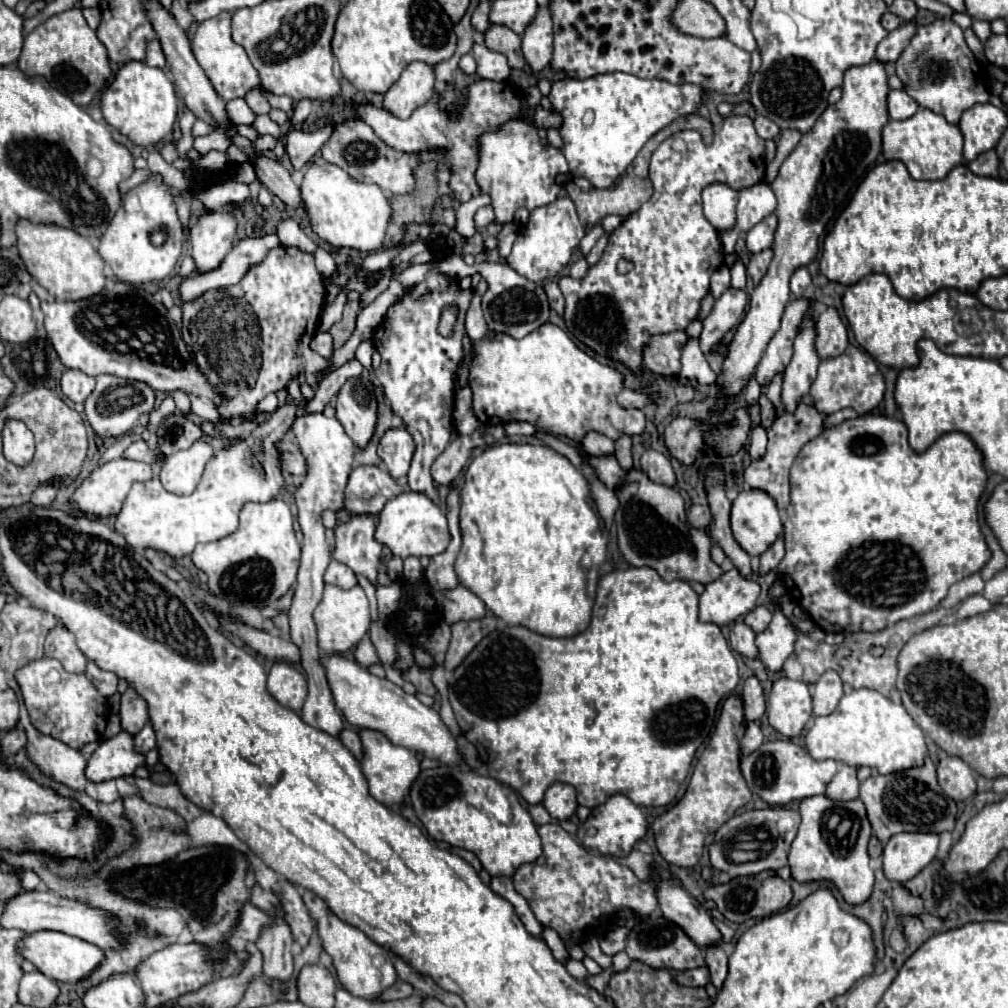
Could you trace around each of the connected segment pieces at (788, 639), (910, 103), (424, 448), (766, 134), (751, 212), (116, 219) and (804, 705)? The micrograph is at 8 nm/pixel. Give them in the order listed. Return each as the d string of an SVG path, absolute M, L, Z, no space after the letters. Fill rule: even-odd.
M779 604L774 609L771 624L767 626L767 630L757 634L755 644L759 648L759 660L767 666L767 670L779 672L783 668L783 662L795 652L797 630L783 614Z
M889 90L887 108L889 108L889 118L891 120L911 118L919 110L917 102L913 98L909 98L905 90Z
M429 274L421 284L407 290L405 296L389 308L385 322L373 336L375 348L381 352L381 366L377 378L385 390L385 400L391 410L403 418L409 434L417 444L407 486L413 492L429 496L441 504L437 484L431 478L431 464L449 444L453 430L453 404L455 404L455 372L463 360L463 320L469 306L471 290L461 290L455 278L443 274ZM445 308L457 308L457 324L451 336L439 334L439 320Z
M761 114L755 118L755 130L757 130L757 134L759 134L763 140L777 138L779 132L781 132L775 122L771 122L769 118L765 118L765 116L761 116Z
M757 184L751 188L743 188L739 192L739 206L737 206L737 226L721 236L723 252L733 252L735 240L739 232L751 230L755 224L765 220L769 214L773 214L777 208L777 200L773 190L767 184Z
M153 174L147 182L123 194L121 206L113 216L113 222L101 236L99 254L109 264L117 280L141 286L149 282L161 282L173 274L183 252L183 228L177 218L173 196L165 192L165 184L159 174Z
M779 678L767 696L769 724L787 738L803 732L811 718L811 694L805 682Z

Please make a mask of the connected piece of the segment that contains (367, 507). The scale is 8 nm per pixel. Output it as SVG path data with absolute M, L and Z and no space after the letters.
M359 466L351 472L345 488L345 512L349 516L377 516L387 500L395 498L401 484L377 466Z

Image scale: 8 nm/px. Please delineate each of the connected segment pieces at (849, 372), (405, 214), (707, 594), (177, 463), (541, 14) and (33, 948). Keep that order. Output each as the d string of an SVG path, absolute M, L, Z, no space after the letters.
M849 346L841 356L823 360L819 364L819 374L809 394L821 414L833 414L841 408L853 408L857 414L867 414L881 404L885 394L885 380L877 362L863 348Z
M423 162L415 170L417 188L413 194L391 196L389 202L393 206L393 222L403 226L409 222L429 222L429 212L437 202L437 162Z
M733 568L723 572L717 580L705 586L705 592L699 598L699 618L701 622L715 622L725 626L737 616L751 612L757 604L759 584L743 578Z
M197 440L191 448L167 456L159 474L163 488L179 496L191 494L197 488L205 462L213 456L213 452L215 450L211 444Z
M541 6L537 12L537 18L529 24L529 28L523 34L523 54L533 70L533 74L539 74L553 56L553 22L549 18L549 8Z
M53 930L29 934L25 938L25 942L21 942L21 954L25 954L25 958L29 962L33 962L37 966L37 970L43 972L45 976L59 980L59 982L73 982L73 984L89 978L93 974L93 970L97 966L101 966L105 960L105 952L99 946L89 944L75 936L63 934L63 932L53 932Z

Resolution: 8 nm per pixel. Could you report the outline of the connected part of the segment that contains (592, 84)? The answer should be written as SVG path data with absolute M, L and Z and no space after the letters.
M625 72L599 74L587 80L563 78L555 82L549 100L563 118L559 128L563 138L561 150L571 174L585 176L595 188L609 188L653 134L697 108L701 94L703 88L693 84L679 86L663 80L641 80Z

